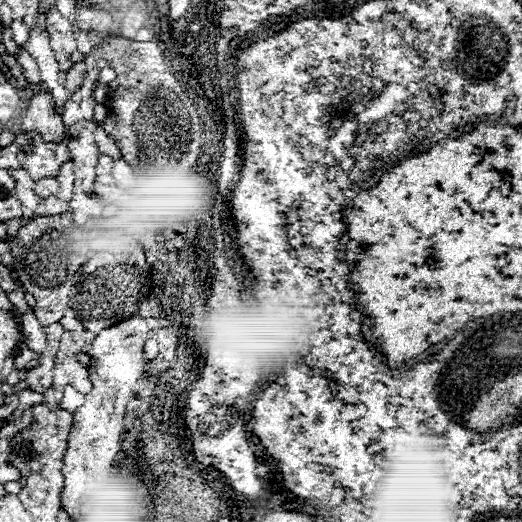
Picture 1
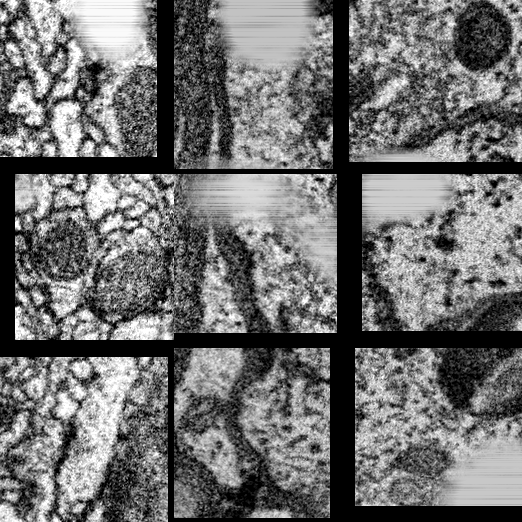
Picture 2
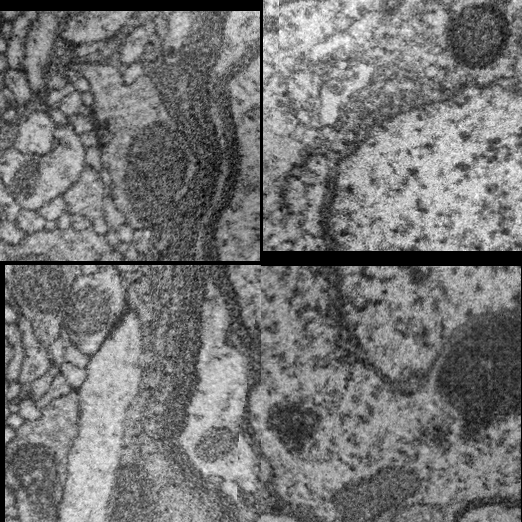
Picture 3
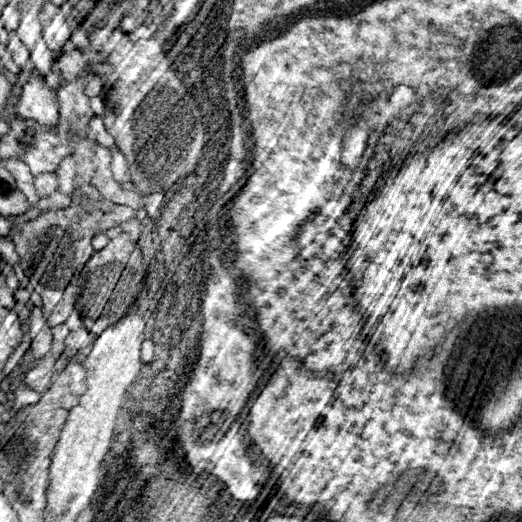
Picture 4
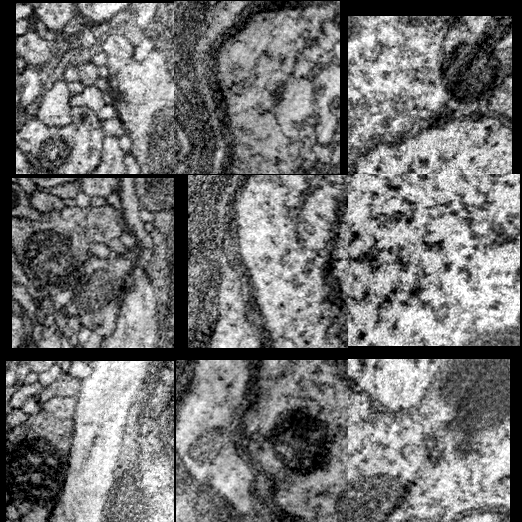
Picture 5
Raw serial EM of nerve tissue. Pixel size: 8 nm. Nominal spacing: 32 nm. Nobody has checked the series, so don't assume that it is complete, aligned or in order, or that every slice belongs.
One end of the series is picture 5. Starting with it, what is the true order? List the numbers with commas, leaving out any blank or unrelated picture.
5, 3, 4, 1, 2

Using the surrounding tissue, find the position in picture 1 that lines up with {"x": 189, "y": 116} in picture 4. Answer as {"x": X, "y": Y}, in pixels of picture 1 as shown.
{"x": 186, "y": 116}

